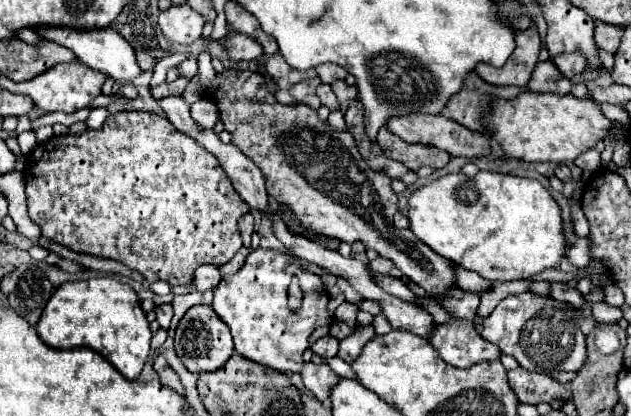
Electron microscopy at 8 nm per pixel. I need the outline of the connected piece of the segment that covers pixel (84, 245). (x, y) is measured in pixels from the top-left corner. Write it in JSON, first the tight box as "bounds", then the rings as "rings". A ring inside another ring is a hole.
{"bounds":[25,112,251,286],"rings":[[[117,112],[107,116],[105,124],[99,130],[85,130],[83,134],[63,134],[63,136],[53,136],[47,142],[41,142],[33,148],[33,152],[27,156],[25,162],[25,194],[27,194],[27,208],[29,208],[29,218],[41,228],[41,236],[61,244],[73,252],[81,254],[91,254],[97,258],[109,258],[125,264],[131,270],[137,270],[143,274],[149,282],[163,280],[169,282],[171,286],[175,284],[191,284],[193,282],[193,272],[201,264],[213,264],[213,266],[223,266],[227,264],[235,252],[241,248],[241,234],[237,228],[237,220],[247,214],[251,208],[237,196],[237,190],[229,182],[225,170],[221,168],[219,160],[207,152],[201,144],[197,144],[193,138],[189,138],[183,132],[177,132],[169,120],[155,116],[151,112]]]}

